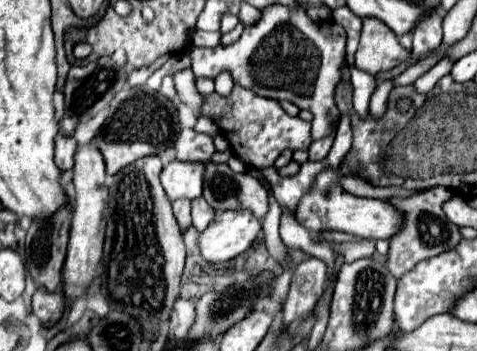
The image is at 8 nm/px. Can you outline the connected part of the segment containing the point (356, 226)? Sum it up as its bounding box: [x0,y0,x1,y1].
[296,169,402,239]

